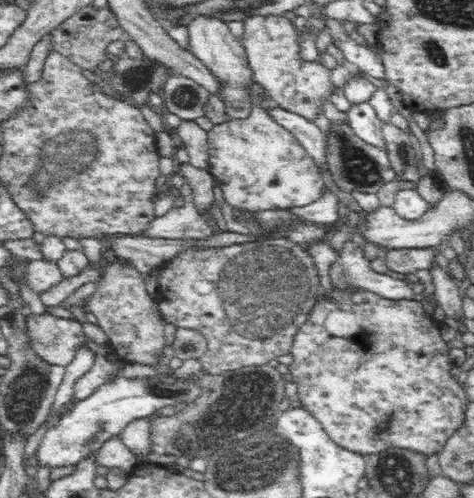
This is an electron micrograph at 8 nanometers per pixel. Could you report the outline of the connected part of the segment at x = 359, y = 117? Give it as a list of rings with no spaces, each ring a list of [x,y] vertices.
[[[367,102],[352,104],[348,114],[351,130],[367,144],[385,149],[383,139],[384,123],[377,117],[375,110]]]

